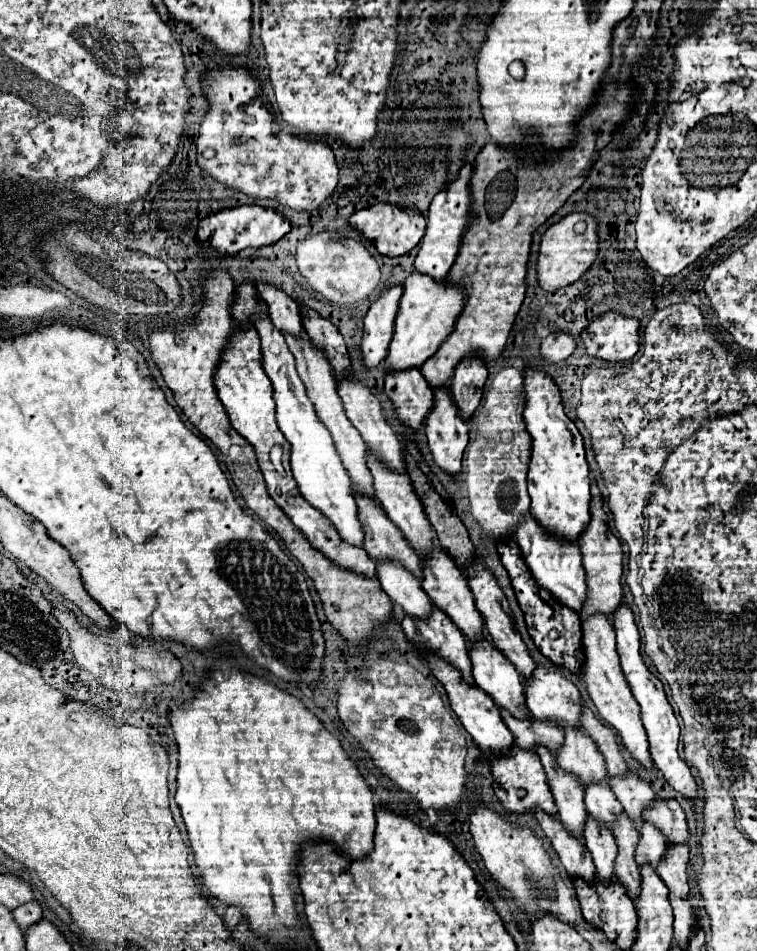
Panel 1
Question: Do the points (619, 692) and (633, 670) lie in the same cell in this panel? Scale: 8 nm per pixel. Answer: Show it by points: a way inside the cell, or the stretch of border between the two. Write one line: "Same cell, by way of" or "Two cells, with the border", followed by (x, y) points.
Two cells, with the border (613, 623), (621, 669), (631, 691), (634, 693), (636, 702), (639, 704), (643, 727), (647, 732), (651, 759), (655, 764)

